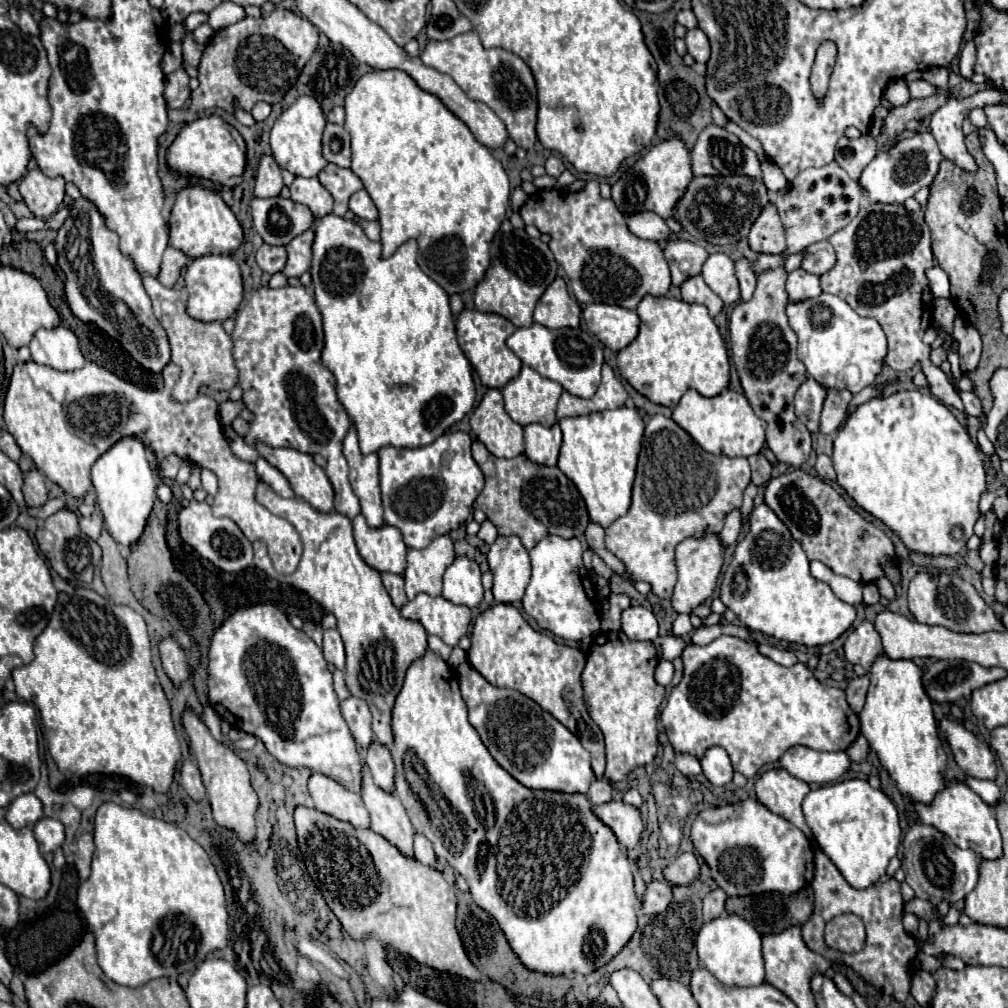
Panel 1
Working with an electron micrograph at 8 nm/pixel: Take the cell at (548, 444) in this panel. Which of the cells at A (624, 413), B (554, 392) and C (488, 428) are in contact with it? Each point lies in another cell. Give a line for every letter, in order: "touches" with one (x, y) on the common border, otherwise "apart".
A: touches (561, 442)
B: touches (540, 423)
C: touches (524, 439)

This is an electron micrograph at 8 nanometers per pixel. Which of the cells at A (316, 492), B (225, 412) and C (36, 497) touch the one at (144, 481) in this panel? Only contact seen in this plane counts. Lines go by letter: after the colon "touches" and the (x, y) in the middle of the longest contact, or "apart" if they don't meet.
A: apart
B: apart
C: apart

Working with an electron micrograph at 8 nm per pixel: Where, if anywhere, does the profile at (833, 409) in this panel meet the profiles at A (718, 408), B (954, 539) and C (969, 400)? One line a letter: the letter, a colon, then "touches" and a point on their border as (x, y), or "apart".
A: apart
B: touches (841, 424)
C: apart

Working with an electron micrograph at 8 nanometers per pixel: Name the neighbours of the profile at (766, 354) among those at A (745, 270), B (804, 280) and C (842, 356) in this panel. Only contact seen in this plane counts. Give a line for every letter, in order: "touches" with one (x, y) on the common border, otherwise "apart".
A: touches (753, 290)
B: touches (786, 289)
C: touches (796, 339)

